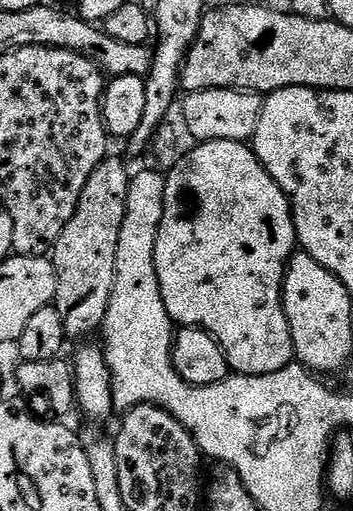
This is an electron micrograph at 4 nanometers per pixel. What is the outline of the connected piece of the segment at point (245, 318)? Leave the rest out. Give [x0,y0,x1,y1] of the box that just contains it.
[155,141,297,375]

